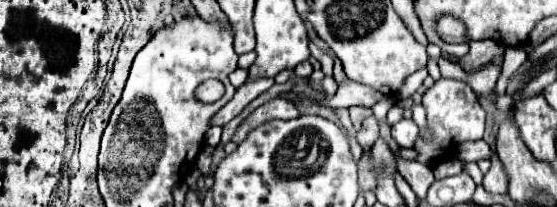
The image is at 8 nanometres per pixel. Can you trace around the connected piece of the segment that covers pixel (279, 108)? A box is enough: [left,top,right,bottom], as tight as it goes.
[231,98,299,144]

